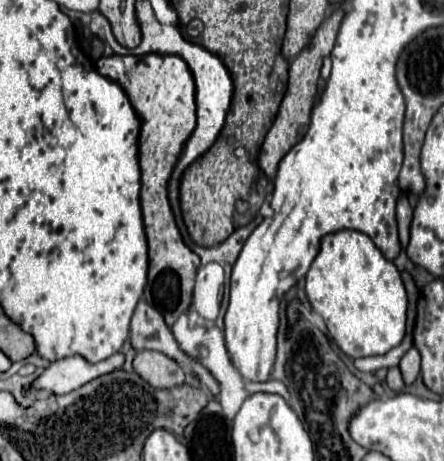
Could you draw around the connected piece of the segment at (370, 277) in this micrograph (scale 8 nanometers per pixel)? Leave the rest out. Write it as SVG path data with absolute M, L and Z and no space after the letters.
M335 231L321 239L319 253L311 263L311 269L305 275L305 293L311 307L323 317L329 335L339 345L339 349L357 359L369 355L383 355L389 349L397 347L405 335L405 311L407 311L407 295L397 267L387 261L375 243L359 231Z

